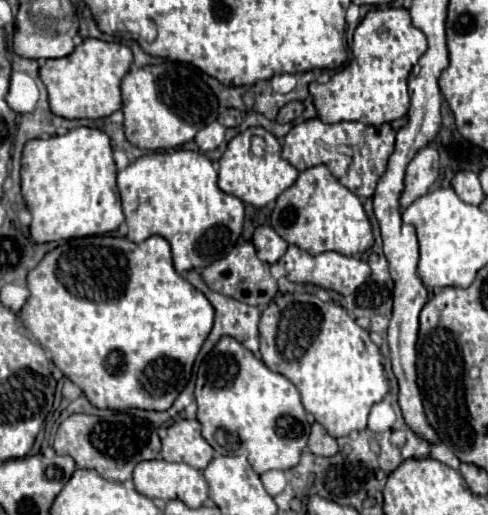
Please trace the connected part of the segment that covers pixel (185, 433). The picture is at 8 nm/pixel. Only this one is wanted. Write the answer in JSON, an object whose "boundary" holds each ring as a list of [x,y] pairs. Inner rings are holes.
{"boundary":[[[178,420],[168,428],[168,436],[162,440],[162,458],[166,462],[184,462],[192,468],[204,470],[208,462],[212,460],[214,450],[212,446],[202,438],[200,434],[200,422],[198,420]]]}

